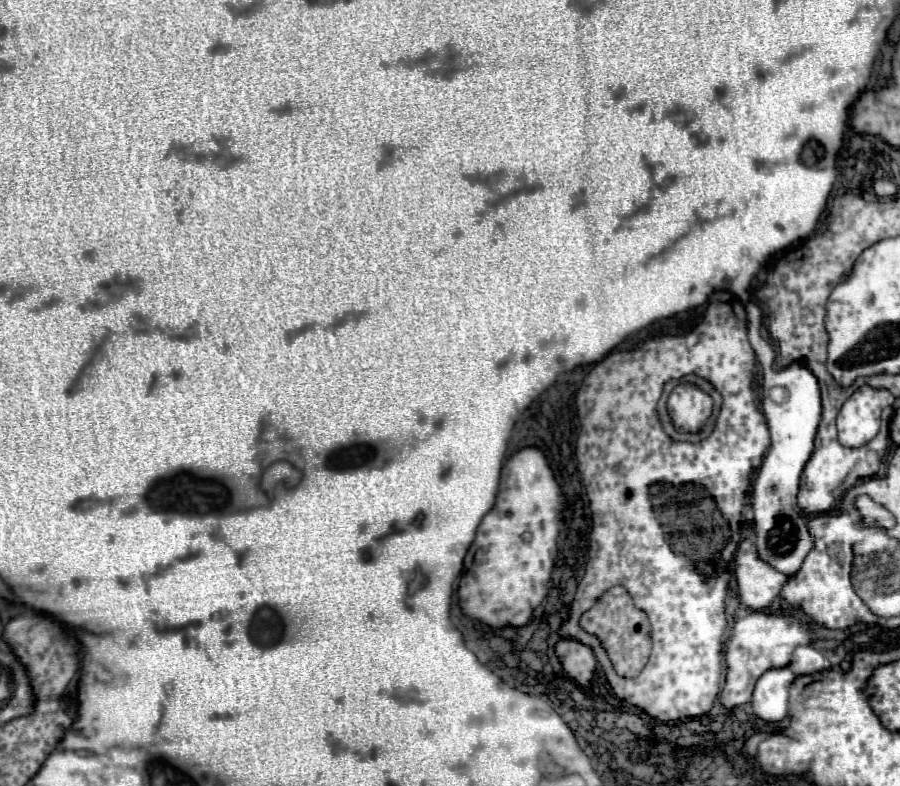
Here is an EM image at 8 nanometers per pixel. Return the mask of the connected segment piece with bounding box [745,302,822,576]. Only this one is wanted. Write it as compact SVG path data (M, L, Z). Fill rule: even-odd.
M752 302L745 305L748 322L748 338L755 351L758 362L764 371L762 382L762 408L770 428L772 446L762 462L758 478L752 488L752 510L754 510L754 530L756 530L756 548L758 558L770 564L784 576L792 576L800 570L804 558L814 548L814 540L808 532L806 520L796 510L796 494L802 468L812 454L814 436L822 414L822 400L816 376L802 364L792 362L788 368L774 372L772 366L775 360L772 346L760 335L762 313L760 308ZM772 390L780 392L782 396L776 400L772 398Z

